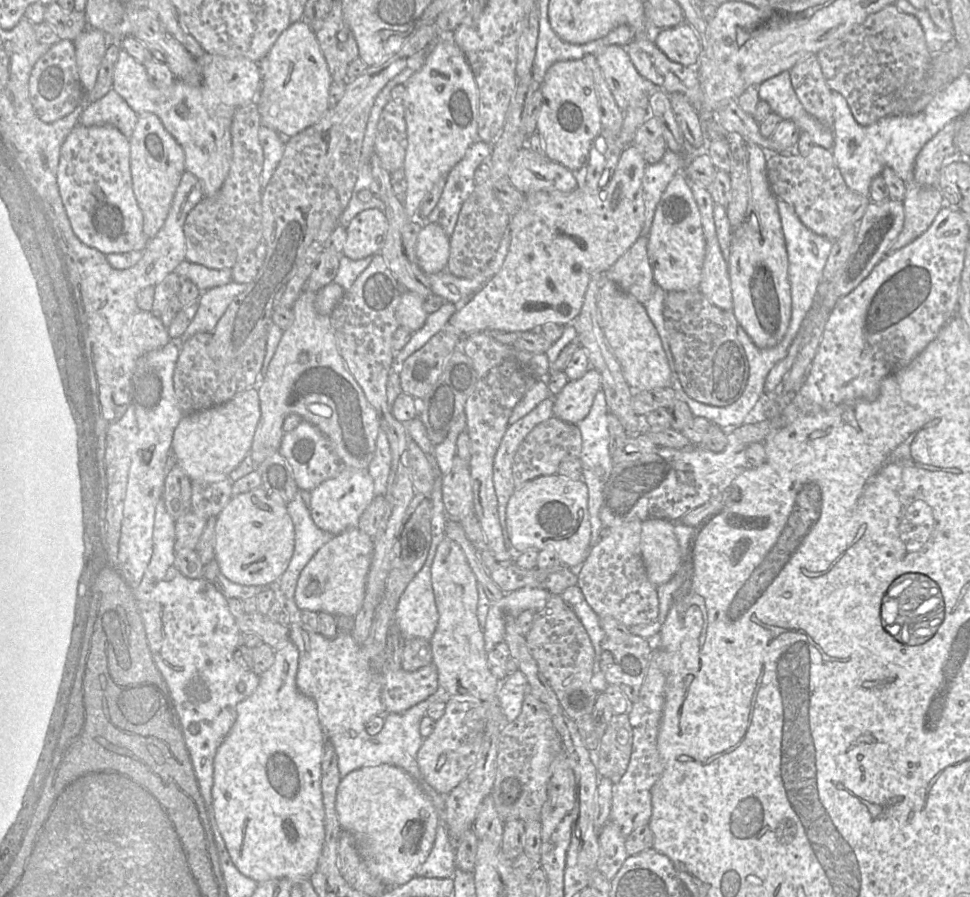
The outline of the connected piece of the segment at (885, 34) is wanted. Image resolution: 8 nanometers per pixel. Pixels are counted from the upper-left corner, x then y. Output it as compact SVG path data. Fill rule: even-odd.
M893 4L888 5L882 10L868 16L867 19L861 25L857 26L852 32L821 49L816 54L816 56L821 65L822 73L825 77L827 85L832 91L837 91L845 97L852 112L852 115L857 123L862 126L868 126L882 117L902 114L904 110L909 108L921 96L921 94L926 89L926 79L932 65L933 54L929 51L927 47L925 34L919 20L913 15L899 11Z

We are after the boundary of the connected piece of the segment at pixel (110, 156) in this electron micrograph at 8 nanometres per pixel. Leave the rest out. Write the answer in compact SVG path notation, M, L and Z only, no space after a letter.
M75 126L61 146L57 184L72 230L84 245L105 256L145 250L150 239L143 232L143 214L133 192L129 140L116 127Z

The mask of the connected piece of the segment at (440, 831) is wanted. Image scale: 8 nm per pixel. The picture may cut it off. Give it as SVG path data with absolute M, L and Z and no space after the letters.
M443 824L436 831L434 845L423 864L417 868L417 876L426 878L452 878L456 867L455 847Z

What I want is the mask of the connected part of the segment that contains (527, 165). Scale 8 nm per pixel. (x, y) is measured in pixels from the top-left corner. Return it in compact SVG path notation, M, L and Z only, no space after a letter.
M524 145L512 161L508 179L523 194L537 191L571 192L578 187L574 173Z

